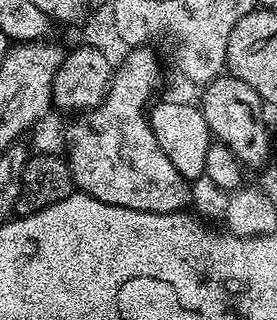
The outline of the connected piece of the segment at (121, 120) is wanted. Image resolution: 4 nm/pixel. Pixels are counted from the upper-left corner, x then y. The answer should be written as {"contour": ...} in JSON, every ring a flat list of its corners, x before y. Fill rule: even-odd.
{"contour":[[135,46,128,51,131,53,124,58,123,65,114,69,106,98,67,128,65,159,78,191,113,206,169,214,188,207,189,192,183,189,185,181,177,166,157,146,151,129,149,105,159,80,159,60,153,49]]}

